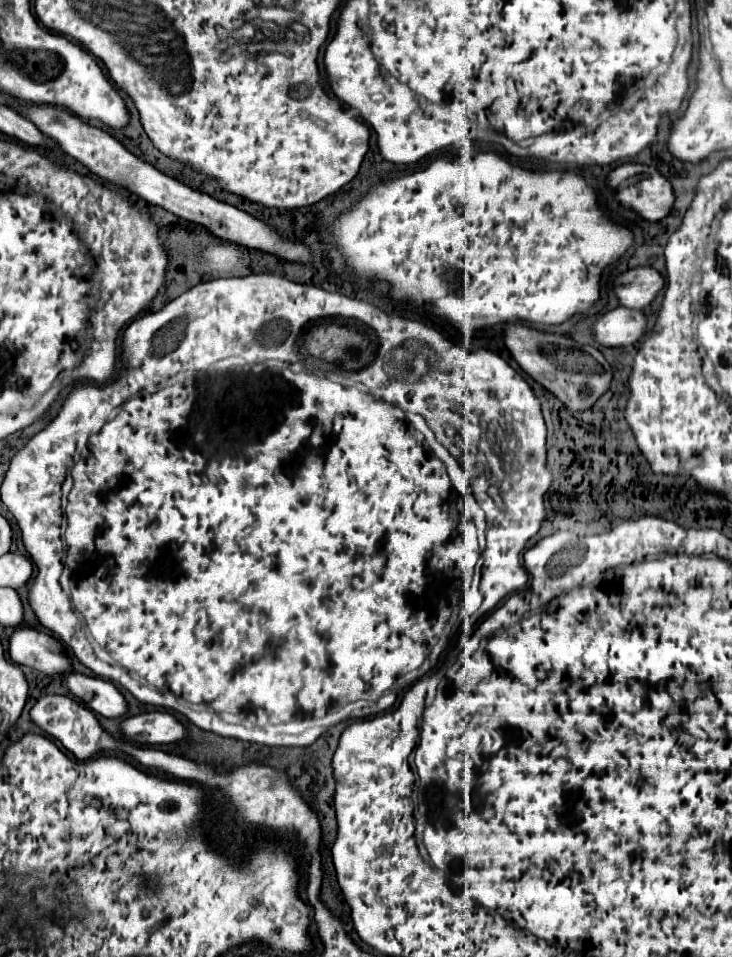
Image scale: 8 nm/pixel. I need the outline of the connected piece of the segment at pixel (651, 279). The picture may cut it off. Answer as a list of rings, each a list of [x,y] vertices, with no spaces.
[[[634,268],[616,280],[616,296],[622,306],[646,310],[664,288],[664,276],[654,268]]]

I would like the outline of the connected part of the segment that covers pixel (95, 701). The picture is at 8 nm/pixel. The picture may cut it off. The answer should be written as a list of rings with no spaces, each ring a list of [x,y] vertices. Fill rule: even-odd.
[[[66,674],[64,684],[68,690],[78,696],[80,700],[88,702],[88,708],[106,716],[106,718],[120,718],[128,712],[128,704],[118,688],[102,678],[84,676],[84,674]]]

